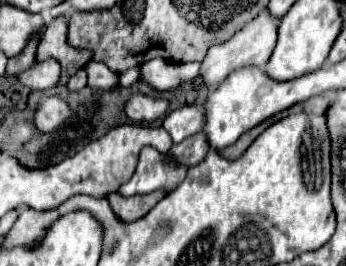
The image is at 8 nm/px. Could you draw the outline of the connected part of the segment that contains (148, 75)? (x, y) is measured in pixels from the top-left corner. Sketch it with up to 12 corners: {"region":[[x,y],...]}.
{"region":[[163,57],[141,65],[155,89],[175,89],[199,77],[199,61],[173,65]]}

